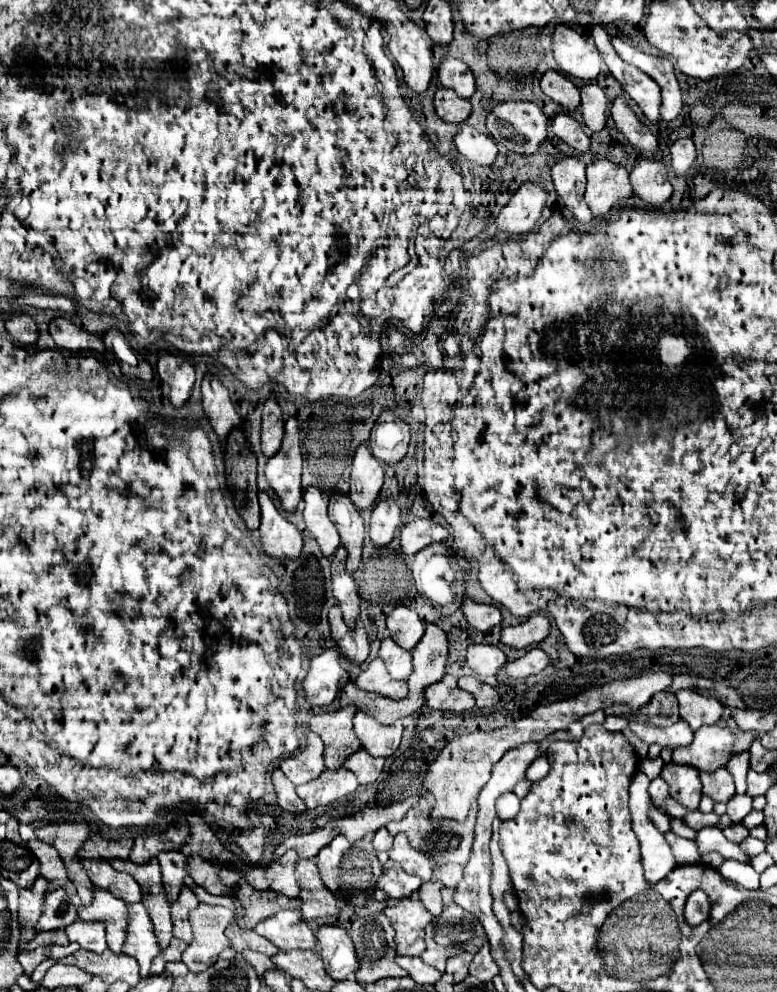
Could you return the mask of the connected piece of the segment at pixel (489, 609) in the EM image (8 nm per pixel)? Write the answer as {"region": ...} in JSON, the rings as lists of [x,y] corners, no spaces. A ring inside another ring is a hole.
{"region":[[[464,598],[462,610],[464,610],[468,622],[480,632],[488,632],[488,630],[500,626],[500,622],[502,622],[502,614],[496,606],[480,606],[480,604]]]}

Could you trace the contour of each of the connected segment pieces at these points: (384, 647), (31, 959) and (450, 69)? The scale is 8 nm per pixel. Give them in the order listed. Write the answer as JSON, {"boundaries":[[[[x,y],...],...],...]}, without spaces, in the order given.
{"boundaries":[[[[384,638],[380,642],[380,650],[378,650],[378,658],[384,660],[388,672],[396,678],[396,680],[406,680],[412,672],[412,654],[402,650],[392,638]]],[[[36,948],[36,950],[32,950],[32,952],[26,952],[26,950],[22,950],[20,954],[18,954],[18,960],[20,960],[20,964],[22,964],[22,968],[24,968],[24,974],[32,974],[34,972],[34,968],[40,964],[40,962],[44,962],[44,960],[48,960],[48,958],[54,958],[48,950],[44,950],[44,948]]],[[[444,56],[442,64],[438,68],[438,80],[444,88],[454,90],[460,98],[470,98],[476,90],[470,68],[452,56]]]]}

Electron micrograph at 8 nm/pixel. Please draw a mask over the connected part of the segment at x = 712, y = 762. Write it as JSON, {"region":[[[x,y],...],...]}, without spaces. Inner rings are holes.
{"region":[[[718,724],[702,726],[694,734],[694,742],[690,746],[672,752],[672,762],[714,772],[726,766],[732,754],[748,750],[754,738],[756,738],[756,732],[742,732],[742,730],[734,732]]]}

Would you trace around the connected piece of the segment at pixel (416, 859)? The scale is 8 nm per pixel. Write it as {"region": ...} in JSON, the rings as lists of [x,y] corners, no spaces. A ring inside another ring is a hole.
{"region":[[[398,834],[394,838],[394,846],[388,850],[388,856],[390,856],[390,860],[398,862],[404,868],[404,872],[416,874],[424,882],[430,880],[430,876],[432,876],[432,864],[430,864],[430,860],[422,852],[416,852],[410,846],[406,834]]]}

